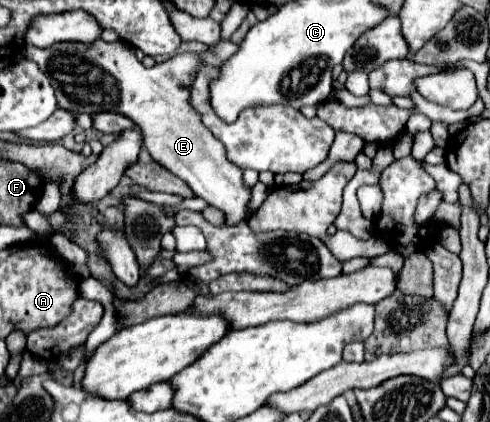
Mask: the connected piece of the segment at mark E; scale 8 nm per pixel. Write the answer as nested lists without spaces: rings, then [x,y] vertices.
[[[96,39],[96,41],[92,41],[92,43],[56,43],[56,45],[46,47],[46,49],[26,45],[26,47],[24,47],[24,57],[30,59],[30,61],[34,61],[34,63],[38,63],[38,67],[44,71],[44,75],[48,75],[48,79],[50,79],[54,91],[56,91],[58,107],[62,107],[62,109],[66,109],[66,111],[72,111],[72,113],[88,113],[88,115],[94,115],[94,113],[100,113],[100,111],[116,111],[116,113],[122,113],[122,115],[130,117],[130,119],[142,129],[142,133],[144,133],[144,147],[150,151],[150,155],[152,155],[160,165],[164,165],[168,171],[172,171],[176,177],[180,177],[180,179],[192,189],[192,193],[194,193],[196,197],[200,197],[200,199],[204,199],[208,205],[214,205],[216,209],[220,209],[220,211],[226,215],[226,223],[228,223],[228,225],[236,225],[236,223],[240,223],[240,221],[244,221],[244,219],[248,219],[248,217],[252,215],[250,209],[248,209],[252,191],[250,191],[250,187],[246,187],[244,181],[242,181],[242,169],[236,167],[232,161],[228,161],[228,157],[224,155],[224,145],[202,125],[200,115],[198,115],[198,113],[192,109],[192,105],[190,105],[190,87],[192,87],[192,81],[194,81],[194,77],[196,77],[200,65],[202,65],[200,55],[196,55],[196,53],[178,53],[178,55],[174,55],[172,59],[168,59],[168,61],[164,61],[164,63],[158,63],[158,65],[154,65],[154,67],[150,67],[150,69],[146,69],[146,67],[136,59],[132,45],[128,45],[128,43],[124,43],[124,41],[106,43],[104,39]]]

